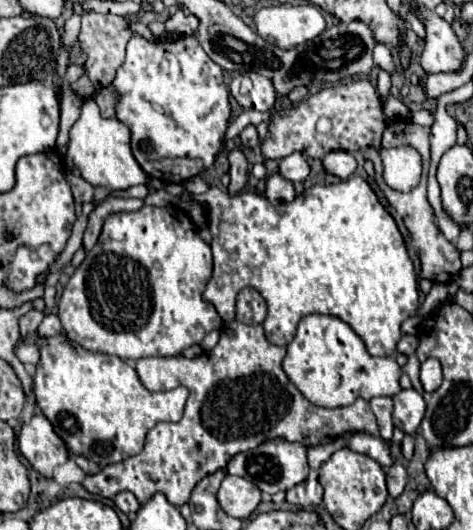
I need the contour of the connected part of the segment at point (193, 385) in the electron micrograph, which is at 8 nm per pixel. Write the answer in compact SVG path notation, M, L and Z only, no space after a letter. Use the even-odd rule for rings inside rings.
M229 322L221 330L219 344L193 360L185 356L173 358L141 358L135 362L137 374L149 390L173 390L177 384L189 388L183 418L179 422L161 422L147 432L143 452L109 464L95 474L87 474L81 482L91 494L113 498L129 490L145 504L155 492L167 496L175 506L189 502L193 486L203 478L227 466L227 462L245 450L259 446L271 438L285 438L303 446L319 446L333 442L341 434L365 432L379 436L375 416L369 402L359 398L343 408L319 408L291 384L281 368L285 348L269 344L259 324ZM251 404L251 430L249 430Z

